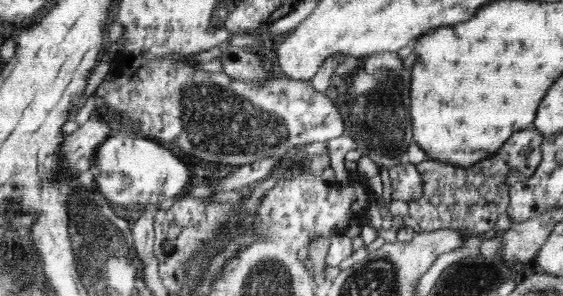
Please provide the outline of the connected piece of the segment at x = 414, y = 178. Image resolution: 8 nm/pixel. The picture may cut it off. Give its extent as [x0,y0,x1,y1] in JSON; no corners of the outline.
[389,161,423,203]

